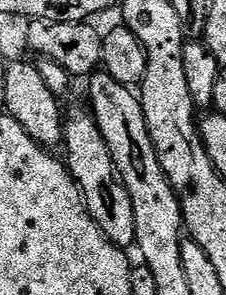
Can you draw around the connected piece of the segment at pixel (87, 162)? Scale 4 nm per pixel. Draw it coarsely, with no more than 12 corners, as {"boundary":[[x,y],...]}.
{"boundary":[[87,108],[67,110],[63,149],[88,214],[120,249],[134,203]]}

